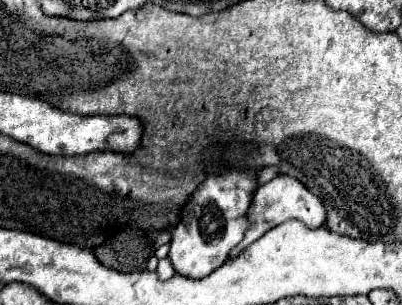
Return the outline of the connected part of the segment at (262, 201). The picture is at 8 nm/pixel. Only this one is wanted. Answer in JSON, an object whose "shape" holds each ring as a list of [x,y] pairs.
{"shape":[[[277,175],[275,179],[271,179],[269,183],[261,185],[255,191],[253,207],[251,207],[251,229],[245,233],[243,241],[235,249],[231,249],[231,255],[229,257],[235,257],[241,249],[245,249],[257,237],[261,237],[269,229],[273,229],[273,227],[277,227],[277,225],[281,225],[281,223],[285,223],[289,219],[299,219],[307,227],[321,227],[321,225],[325,225],[327,213],[323,209],[323,203],[301,181],[297,181],[295,177],[289,177],[289,175]]]}

